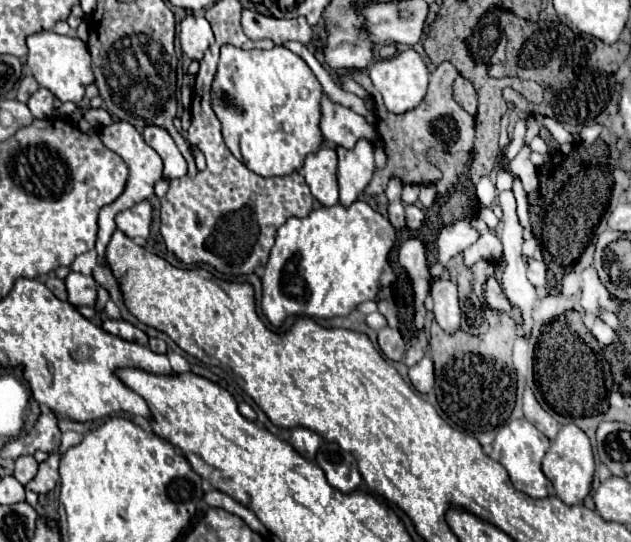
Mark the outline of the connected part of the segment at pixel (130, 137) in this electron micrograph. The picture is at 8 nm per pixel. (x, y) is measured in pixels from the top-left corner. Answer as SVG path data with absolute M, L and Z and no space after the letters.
M114 120L110 126L100 128L100 130L98 130L98 136L100 136L100 140L104 142L104 146L108 146L110 150L114 150L114 152L126 162L126 166L128 166L128 180L126 180L124 192L122 192L112 204L104 206L104 208L100 210L100 216L98 216L96 252L98 252L100 256L104 256L106 246L108 246L108 240L110 240L112 232L116 230L114 216L116 216L118 212L122 212L122 210L126 210L126 208L130 208L130 206L134 206L134 204L138 204L138 202L142 202L142 200L146 200L146 198L152 196L154 184L162 178L162 160L158 158L158 154L156 154L150 146L146 146L146 142L144 142L144 138L140 136L140 132L138 132L132 124L128 124L128 122L118 122L118 120Z

